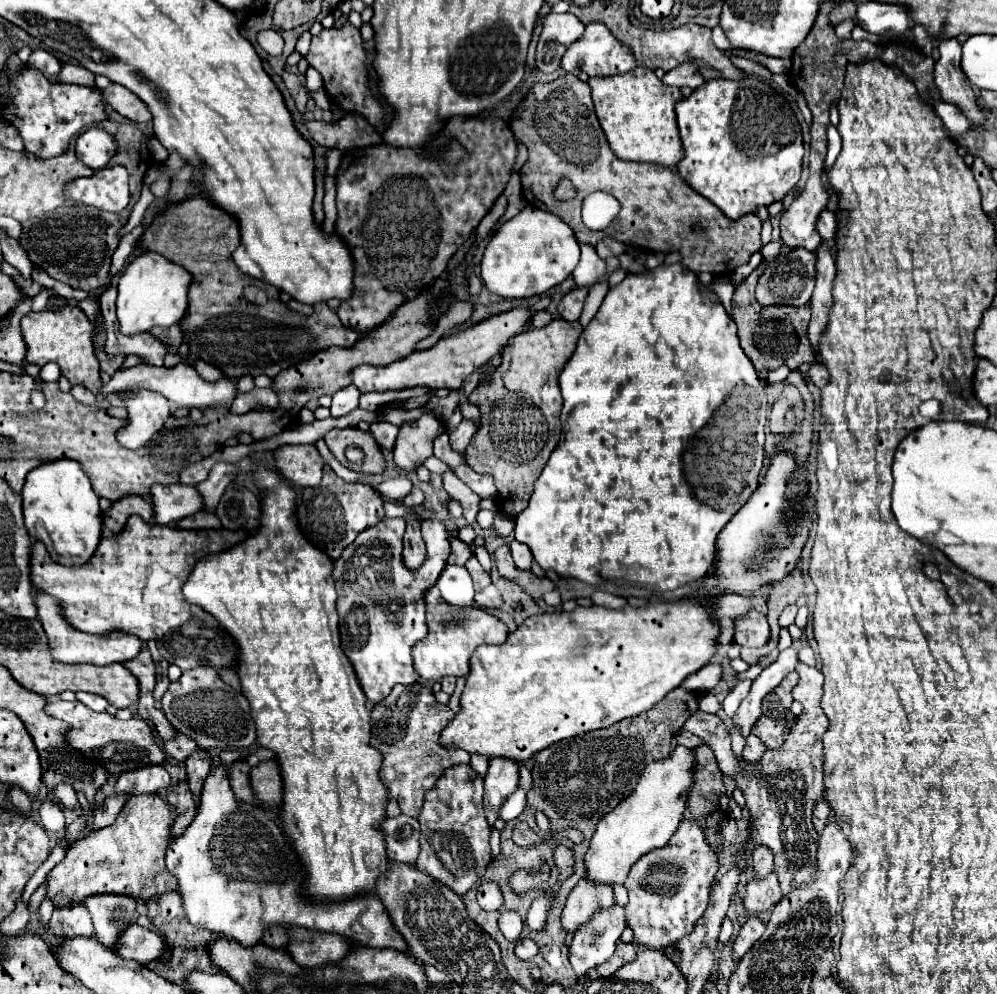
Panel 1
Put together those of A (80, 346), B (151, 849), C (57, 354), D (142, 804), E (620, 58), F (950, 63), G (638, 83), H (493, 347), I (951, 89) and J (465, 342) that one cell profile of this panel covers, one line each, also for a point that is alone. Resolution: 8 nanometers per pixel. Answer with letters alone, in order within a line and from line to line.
A C
B D
E
F I
G
H J

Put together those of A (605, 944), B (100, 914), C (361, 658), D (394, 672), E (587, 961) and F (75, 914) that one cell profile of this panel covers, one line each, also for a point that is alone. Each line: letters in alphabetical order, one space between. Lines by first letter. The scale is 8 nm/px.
A E
B
C D
F

